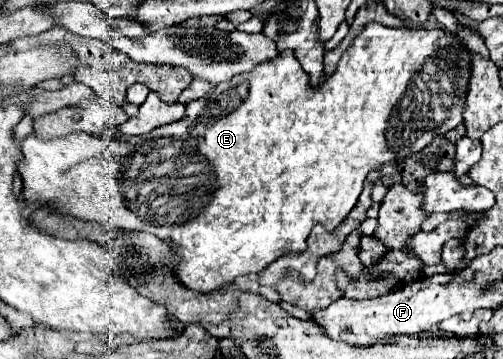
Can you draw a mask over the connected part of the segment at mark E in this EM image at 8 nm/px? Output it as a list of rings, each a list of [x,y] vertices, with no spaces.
[[[370,22],[362,34],[352,42],[352,46],[342,56],[336,72],[330,76],[330,80],[324,80],[318,88],[308,86],[308,74],[300,68],[298,60],[294,58],[294,52],[282,52],[274,60],[268,60],[266,64],[258,64],[250,74],[238,74],[230,84],[224,88],[224,84],[218,84],[206,98],[198,98],[186,104],[186,114],[182,120],[172,122],[168,126],[156,128],[150,134],[138,136],[138,138],[114,138],[106,142],[104,138],[90,136],[90,134],[68,134],[66,138],[54,138],[54,140],[42,140],[36,136],[28,136],[22,142],[22,152],[17,169],[22,178],[22,198],[26,204],[38,204],[38,206],[50,206],[60,214],[68,214],[86,222],[98,222],[108,230],[118,232],[120,236],[126,232],[150,232],[156,238],[164,240],[176,256],[180,256],[180,262],[174,270],[174,276],[178,282],[182,282],[186,288],[192,288],[196,292],[214,292],[224,288],[228,282],[234,282],[236,276],[242,274],[258,274],[268,264],[278,260],[280,256],[294,252],[300,254],[306,248],[306,238],[310,230],[316,224],[322,224],[328,232],[334,232],[334,228],[348,216],[348,212],[358,202],[358,196],[362,192],[362,184],[370,170],[382,168],[386,162],[404,160],[414,152],[420,152],[426,144],[434,140],[434,136],[446,134],[448,130],[456,128],[462,122],[462,112],[466,104],[466,92],[468,92],[468,78],[470,78],[470,60],[468,60],[468,48],[464,46],[462,38],[456,34],[444,34],[442,30],[408,30],[408,28],[388,28],[376,22]]]

